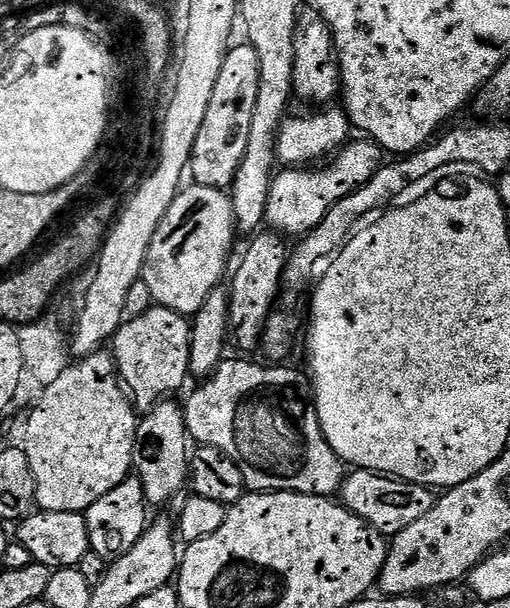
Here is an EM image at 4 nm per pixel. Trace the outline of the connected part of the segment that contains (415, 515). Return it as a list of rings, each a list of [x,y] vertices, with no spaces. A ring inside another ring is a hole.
[[[356,469],[349,472],[340,486],[339,500],[345,509],[368,521],[380,533],[395,535],[401,533],[410,523],[418,523],[430,507],[438,500],[437,494],[429,486],[402,481],[399,477],[390,477],[382,473],[371,473],[369,469]]]

